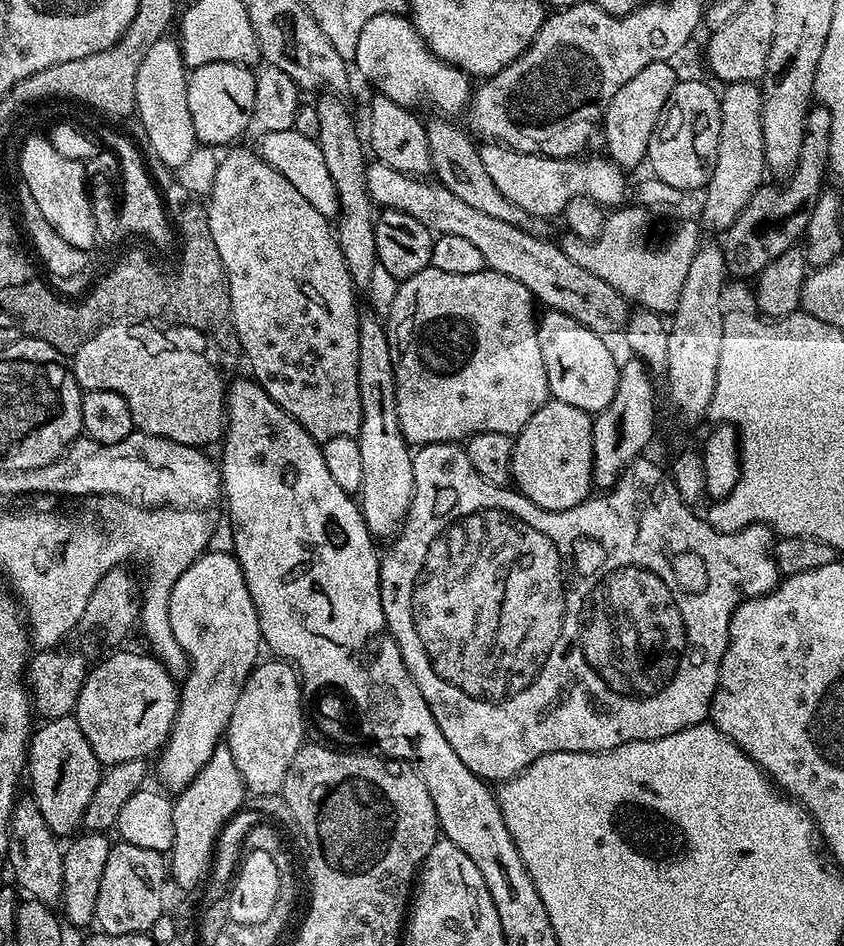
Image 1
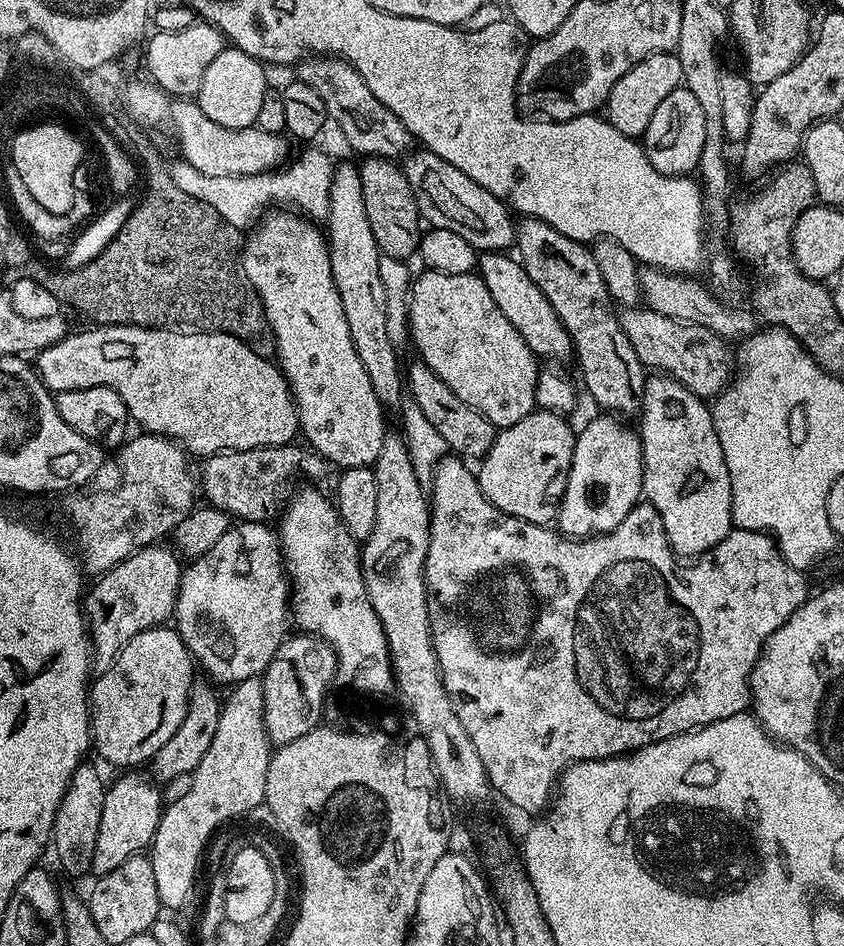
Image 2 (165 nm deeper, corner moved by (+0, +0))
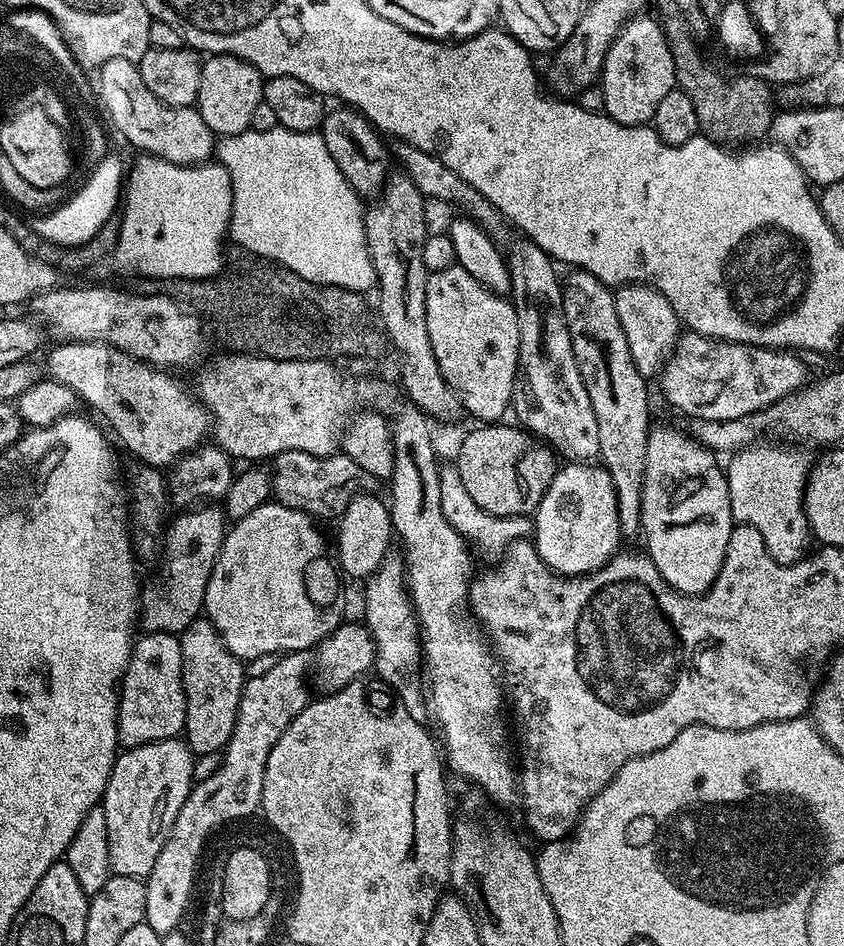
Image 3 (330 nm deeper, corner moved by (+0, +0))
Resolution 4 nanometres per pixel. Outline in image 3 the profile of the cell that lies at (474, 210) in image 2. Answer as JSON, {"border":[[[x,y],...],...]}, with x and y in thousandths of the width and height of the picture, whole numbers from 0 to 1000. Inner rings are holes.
{"border":[[[624,252],[608,253],[607,264],[602,266],[602,284],[607,291],[604,316],[614,332],[614,357],[616,358],[616,387],[618,402],[626,405],[626,414],[630,423],[613,422],[609,427],[611,440],[617,449],[632,461],[645,466],[673,488],[701,488],[711,481],[709,467],[709,442],[704,429],[699,429],[699,416],[685,395],[685,383],[680,378],[680,366],[675,349],[668,335],[668,307],[665,293],[659,293],[660,280],[653,271],[643,266],[635,257]]]}

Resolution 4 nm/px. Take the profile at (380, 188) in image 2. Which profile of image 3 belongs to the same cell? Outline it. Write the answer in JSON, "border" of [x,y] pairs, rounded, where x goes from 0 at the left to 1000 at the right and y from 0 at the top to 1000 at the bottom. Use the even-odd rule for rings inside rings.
{"border":[[[398,112],[387,119],[382,132],[382,143],[386,150],[386,159],[391,159],[391,167],[400,171],[400,180],[410,188],[410,192],[428,209],[444,209],[455,201],[462,179],[462,156],[453,147],[451,141],[442,135],[430,121],[412,112]],[[451,148],[451,149],[450,149]]]}

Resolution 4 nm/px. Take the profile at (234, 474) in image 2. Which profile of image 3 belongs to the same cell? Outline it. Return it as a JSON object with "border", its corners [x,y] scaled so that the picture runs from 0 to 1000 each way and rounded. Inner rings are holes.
{"border":[[[353,476],[331,479],[326,483],[321,523],[326,532],[338,533],[348,539],[358,539],[371,548],[393,545],[400,548],[415,535],[422,524],[441,522],[447,519],[448,508],[444,503],[434,501],[424,488],[414,482],[373,482]]]}

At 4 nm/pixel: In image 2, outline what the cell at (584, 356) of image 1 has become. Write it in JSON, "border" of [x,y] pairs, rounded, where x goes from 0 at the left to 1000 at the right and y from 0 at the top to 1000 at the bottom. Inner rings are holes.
{"border":[[[601,265],[595,266],[571,266],[566,271],[566,290],[571,298],[576,298],[576,307],[581,307],[581,315],[585,315],[585,320],[595,332],[600,332],[600,337],[604,339],[604,345],[618,353],[623,366],[636,378],[643,378],[649,383],[668,383],[668,379],[679,375],[678,358],[666,345],[661,332],[652,323],[647,311],[628,298],[628,290],[623,290],[621,280],[616,278],[610,270]]]}

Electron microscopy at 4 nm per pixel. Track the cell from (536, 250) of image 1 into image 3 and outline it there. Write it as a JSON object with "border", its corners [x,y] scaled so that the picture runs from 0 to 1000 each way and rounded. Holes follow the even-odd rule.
{"border":[[[815,349],[802,359],[796,377],[788,383],[787,392],[780,399],[780,405],[787,413],[788,421],[803,434],[821,440],[821,445],[868,444],[903,436],[954,409],[959,401],[957,393],[943,376],[947,375],[934,370],[896,368],[891,364],[866,364],[864,359],[846,359],[841,355]]]}

